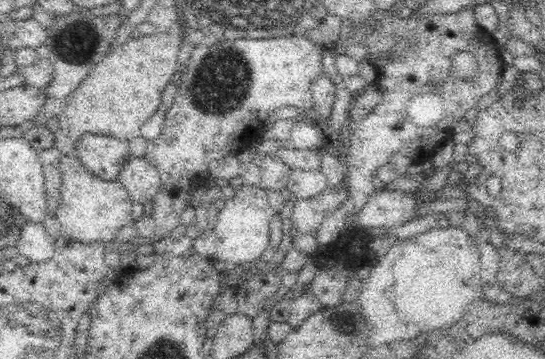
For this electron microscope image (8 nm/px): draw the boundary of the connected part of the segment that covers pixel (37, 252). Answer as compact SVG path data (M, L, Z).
M27 222L21 230L16 249L33 264L38 264L56 254L56 237L49 235L43 223Z

